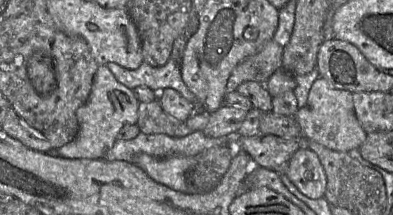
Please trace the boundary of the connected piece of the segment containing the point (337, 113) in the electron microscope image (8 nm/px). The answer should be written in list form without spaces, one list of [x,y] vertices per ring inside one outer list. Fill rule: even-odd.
[[[319,76],[310,89],[306,105],[299,108],[294,116],[301,128],[301,135],[338,152],[359,149],[368,134],[356,118],[352,95],[349,91],[332,87]]]

